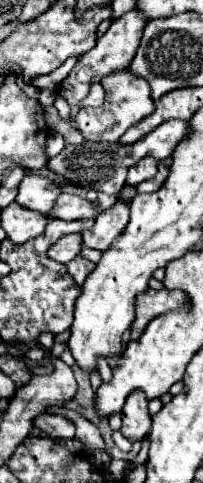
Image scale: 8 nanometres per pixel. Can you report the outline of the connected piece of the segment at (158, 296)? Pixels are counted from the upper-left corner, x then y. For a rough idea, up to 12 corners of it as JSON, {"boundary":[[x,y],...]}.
{"boundary":[[148,289],[136,295],[130,339],[138,339],[150,319],[184,303],[174,289]]}

